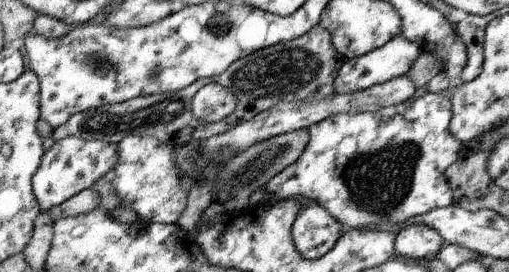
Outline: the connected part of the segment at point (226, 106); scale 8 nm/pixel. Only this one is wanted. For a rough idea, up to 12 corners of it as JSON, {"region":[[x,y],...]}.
{"region":[[222,84],[198,91],[191,111],[213,124],[237,108],[237,97]]}

